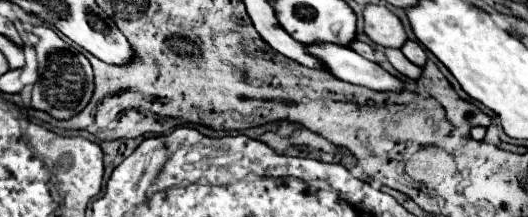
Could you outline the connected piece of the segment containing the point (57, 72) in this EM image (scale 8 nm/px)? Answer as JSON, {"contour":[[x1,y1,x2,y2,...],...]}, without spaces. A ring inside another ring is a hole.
{"contour":[[39,24,33,26,31,32,35,32,35,52,39,62,39,78,33,86,33,98,31,108,43,110,55,120,69,120,75,114,83,112,87,106,87,100,91,100,93,94,93,70,89,60,73,46,65,44,53,28]]}

